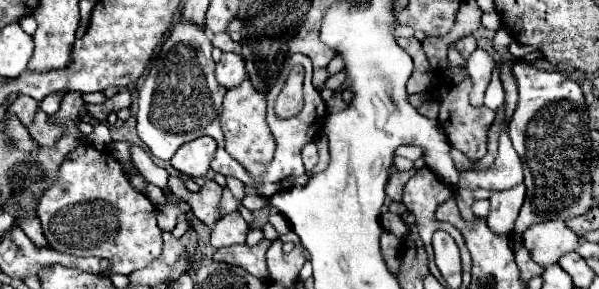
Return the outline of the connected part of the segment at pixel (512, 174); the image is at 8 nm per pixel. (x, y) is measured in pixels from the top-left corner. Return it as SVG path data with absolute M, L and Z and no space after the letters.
M501 129L499 135L499 155L491 169L475 173L468 170L460 173L459 188L491 189L491 191L505 191L515 187L517 183L523 183L523 167L519 155L513 151L513 145L509 143L507 129Z

